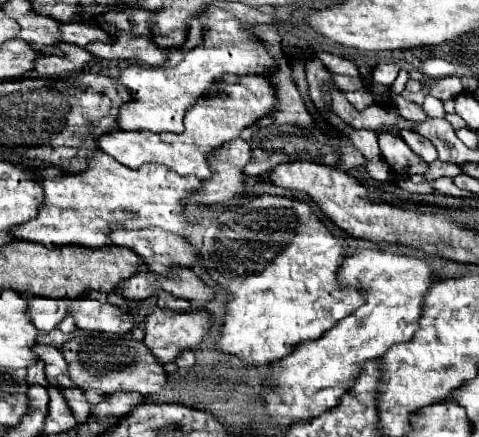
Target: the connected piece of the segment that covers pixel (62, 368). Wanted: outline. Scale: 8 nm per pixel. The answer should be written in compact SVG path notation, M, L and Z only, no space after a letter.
M34 345L34 353L38 353L38 359L44 361L46 379L50 385L56 383L56 377L62 373L68 373L68 363L64 361L62 353L52 345Z

